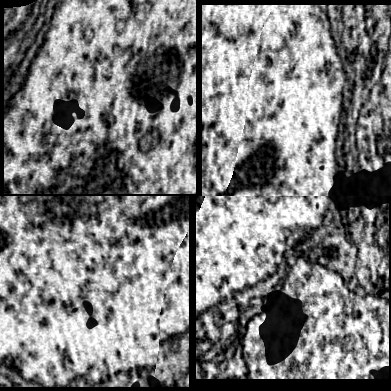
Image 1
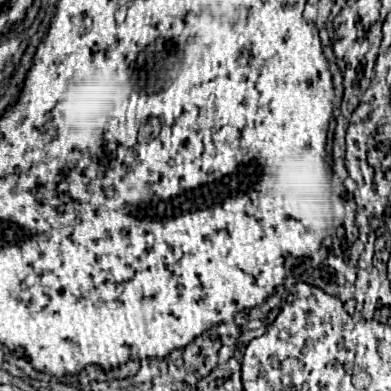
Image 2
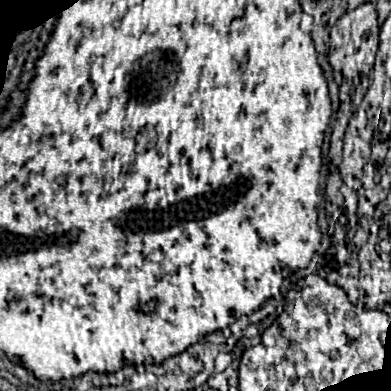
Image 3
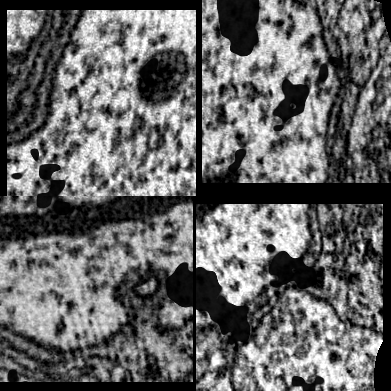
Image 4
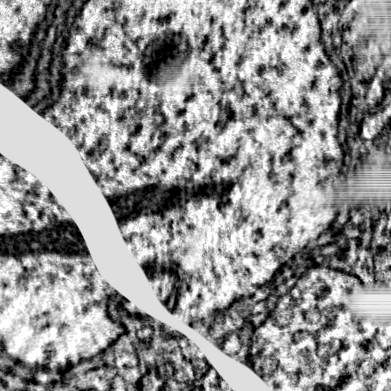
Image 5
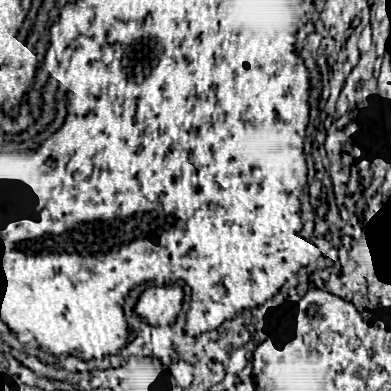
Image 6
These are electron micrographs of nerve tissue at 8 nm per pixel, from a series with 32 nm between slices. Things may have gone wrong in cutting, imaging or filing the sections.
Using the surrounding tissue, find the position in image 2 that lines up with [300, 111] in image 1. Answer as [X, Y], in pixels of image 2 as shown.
[290, 119]

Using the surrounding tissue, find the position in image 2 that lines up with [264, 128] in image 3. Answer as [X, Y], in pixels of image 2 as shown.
[267, 119]

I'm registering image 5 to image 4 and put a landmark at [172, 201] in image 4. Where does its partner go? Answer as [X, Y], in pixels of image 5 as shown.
[187, 198]

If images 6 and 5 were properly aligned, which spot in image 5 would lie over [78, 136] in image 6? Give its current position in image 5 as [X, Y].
[80, 112]

